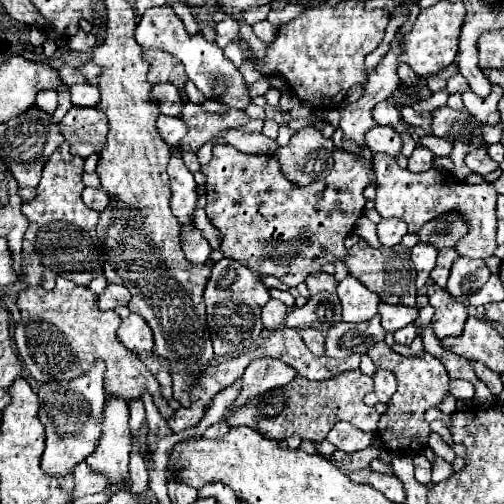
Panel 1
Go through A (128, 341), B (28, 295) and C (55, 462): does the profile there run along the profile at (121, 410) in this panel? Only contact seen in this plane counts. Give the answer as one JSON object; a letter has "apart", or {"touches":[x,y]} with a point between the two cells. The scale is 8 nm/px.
{"A":"apart","B":{"touches":[119,396]},"C":{"touches":[101,428]}}

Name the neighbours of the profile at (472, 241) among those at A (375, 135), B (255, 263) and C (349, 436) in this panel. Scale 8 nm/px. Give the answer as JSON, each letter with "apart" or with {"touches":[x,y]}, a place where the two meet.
{"A":{"touches":[385,153]},"B":{"touches":[373,172]},"C":"apart"}

